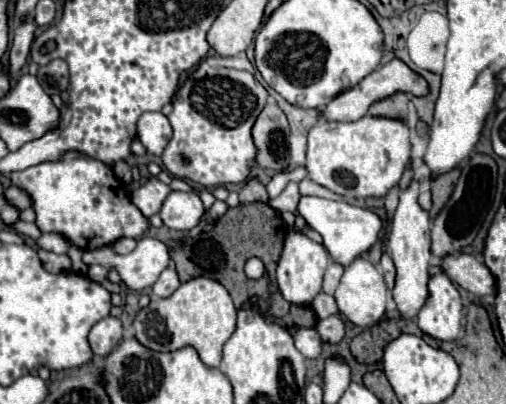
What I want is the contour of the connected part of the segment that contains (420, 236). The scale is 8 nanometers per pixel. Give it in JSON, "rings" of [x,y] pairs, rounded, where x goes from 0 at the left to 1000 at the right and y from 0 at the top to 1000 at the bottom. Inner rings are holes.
{"rings":[[[814,446],[810,460],[791,475],[791,505],[783,515],[775,564],[771,564],[771,594],[767,594],[771,634],[775,634],[783,673],[787,673],[775,733],[787,752],[787,767],[802,787],[822,782],[830,757],[838,752],[838,738],[846,733],[846,713],[842,713],[846,688],[850,688],[846,653],[854,639],[854,624],[850,624],[850,530],[826,505],[826,480],[830,480],[826,446]]]}

